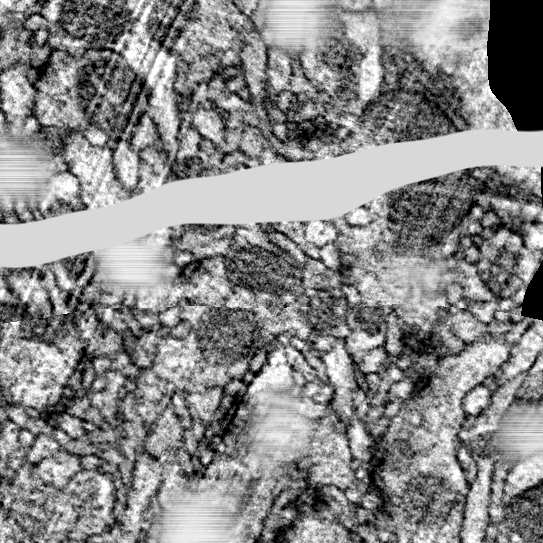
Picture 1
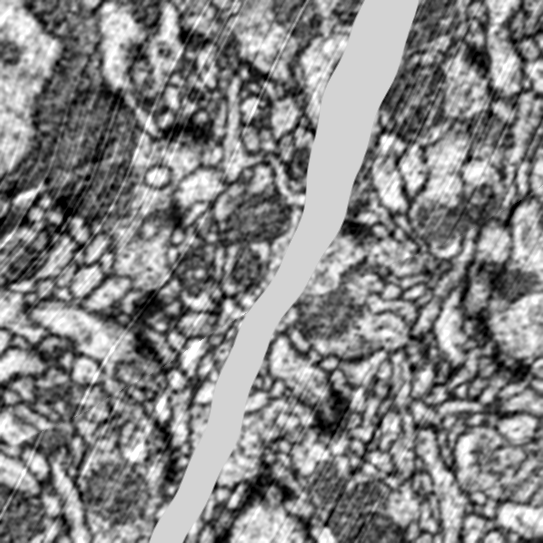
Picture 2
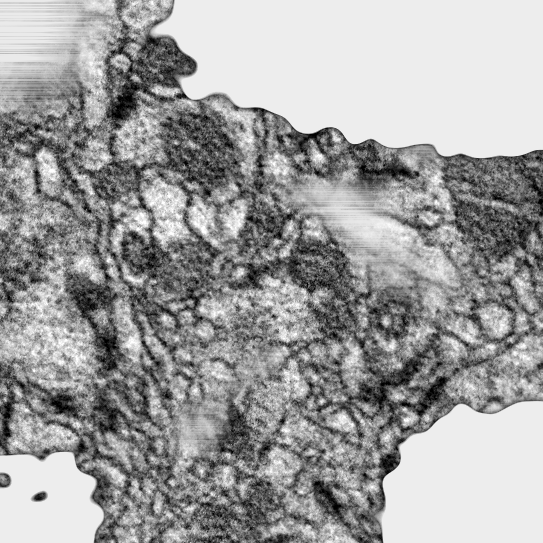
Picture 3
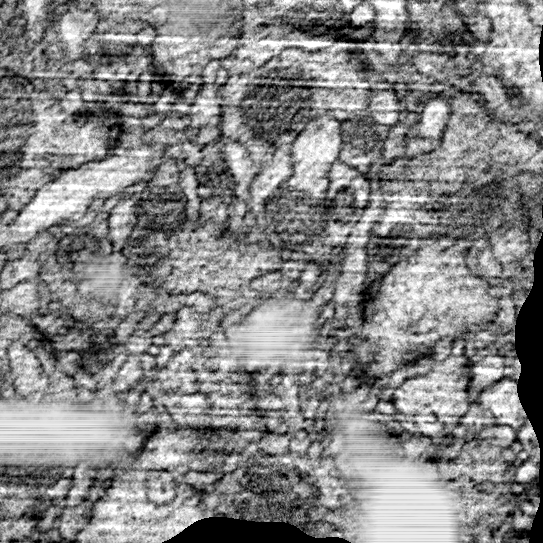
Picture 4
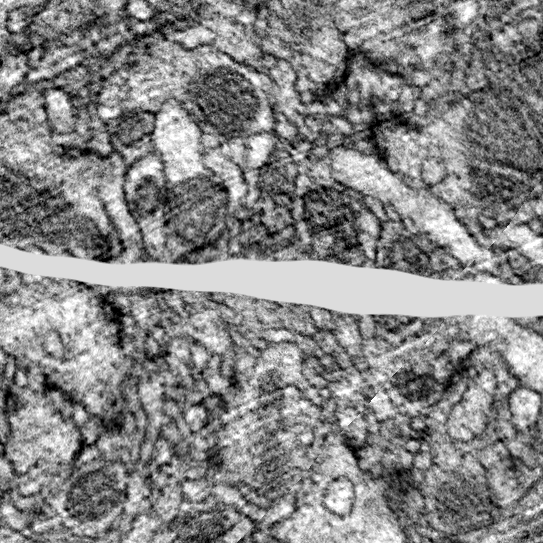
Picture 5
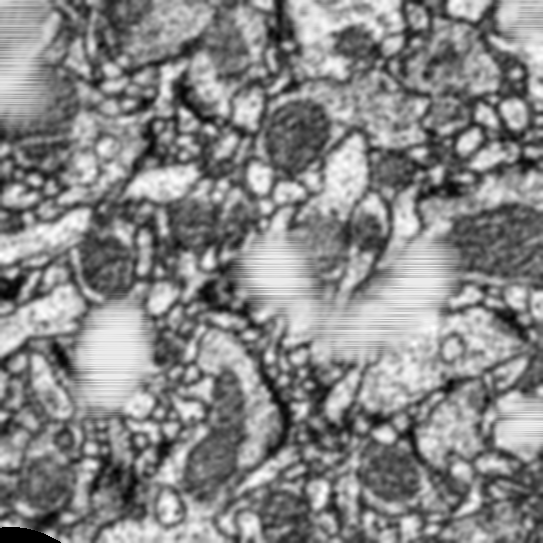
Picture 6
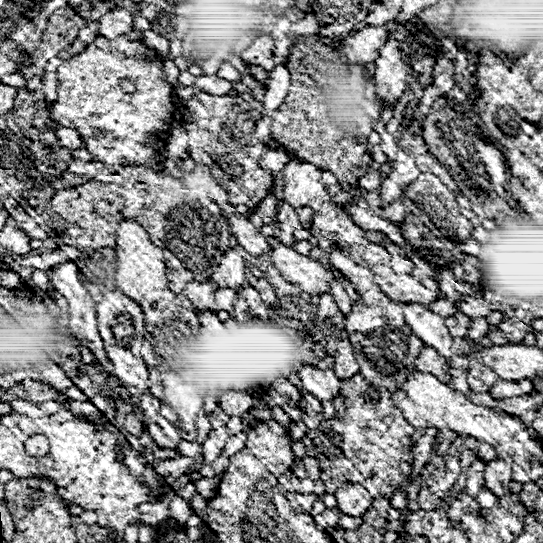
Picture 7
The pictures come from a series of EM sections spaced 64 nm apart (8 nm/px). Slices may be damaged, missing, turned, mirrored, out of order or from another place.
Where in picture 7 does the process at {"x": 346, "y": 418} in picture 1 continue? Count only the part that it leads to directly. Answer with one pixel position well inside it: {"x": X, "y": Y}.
{"x": 321, "y": 383}

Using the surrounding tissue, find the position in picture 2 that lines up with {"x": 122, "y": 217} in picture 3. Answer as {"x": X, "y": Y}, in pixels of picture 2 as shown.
{"x": 491, "y": 169}

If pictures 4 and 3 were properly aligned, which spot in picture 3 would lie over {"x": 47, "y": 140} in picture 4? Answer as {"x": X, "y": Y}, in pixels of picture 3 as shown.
{"x": 432, "y": 194}

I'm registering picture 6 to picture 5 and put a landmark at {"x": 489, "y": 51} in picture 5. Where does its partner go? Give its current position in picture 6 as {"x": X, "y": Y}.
{"x": 64, "y": 29}

